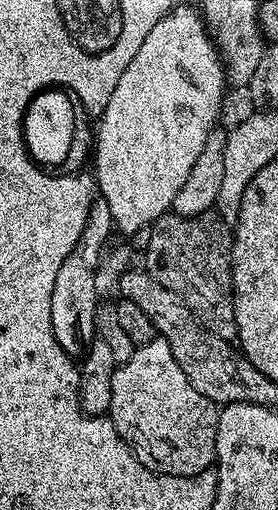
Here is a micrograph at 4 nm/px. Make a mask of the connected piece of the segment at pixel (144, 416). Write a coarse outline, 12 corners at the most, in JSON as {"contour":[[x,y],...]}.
{"contour":[[169,342],[111,375],[109,419],[150,472],[216,463],[219,408]]}

